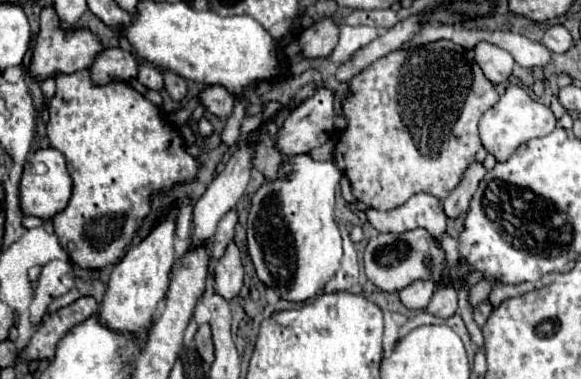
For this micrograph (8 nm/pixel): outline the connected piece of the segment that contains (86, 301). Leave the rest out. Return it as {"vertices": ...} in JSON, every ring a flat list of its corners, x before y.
{"vertices":[[91,295,79,297,67,307,61,307,59,311,47,315,43,323,35,329,29,345,23,353,19,353,21,361,33,361,33,359,53,359,57,343,63,339,63,335,75,327,75,323,85,321,91,317,91,313,97,313,99,305]]}

